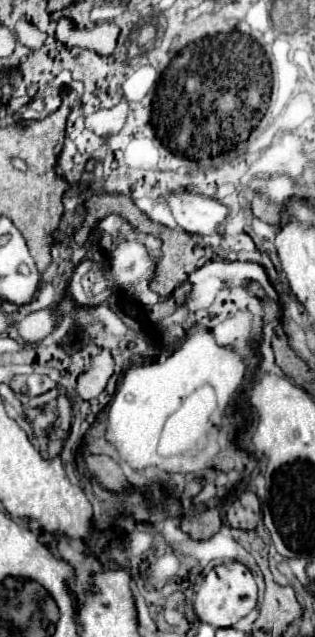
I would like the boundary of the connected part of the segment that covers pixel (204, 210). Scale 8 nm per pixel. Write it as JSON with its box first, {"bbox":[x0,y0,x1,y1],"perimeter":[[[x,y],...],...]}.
{"bbox":[166,190,228,234],"perimeter":[[[190,190],[168,194],[166,204],[170,206],[176,224],[190,234],[216,234],[228,214],[228,208],[218,200]]]}

